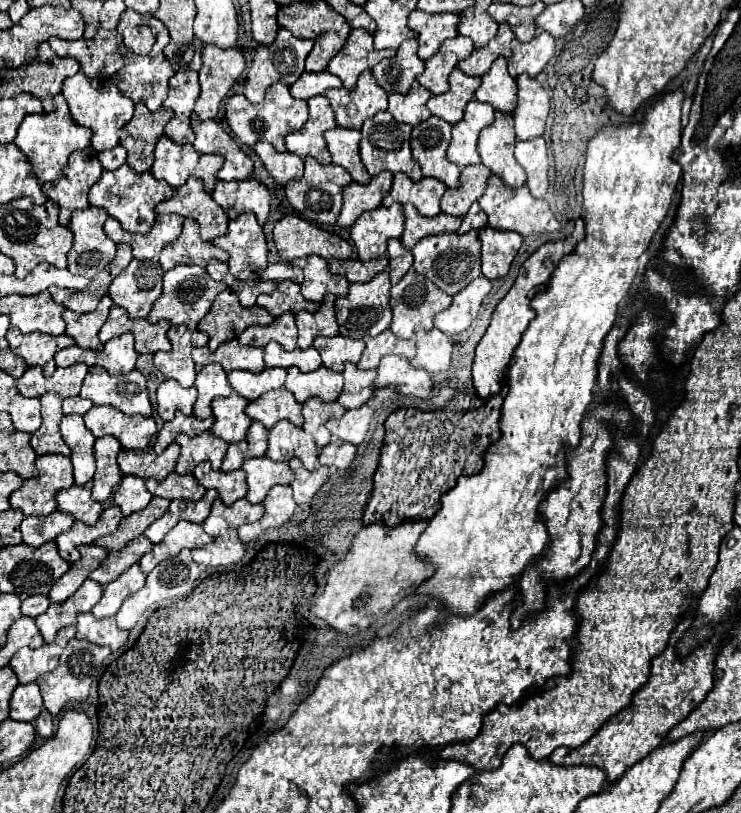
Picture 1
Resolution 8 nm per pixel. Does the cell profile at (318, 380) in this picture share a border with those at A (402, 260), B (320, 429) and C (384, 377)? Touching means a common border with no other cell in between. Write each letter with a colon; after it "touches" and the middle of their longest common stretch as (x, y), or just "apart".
A: apart
B: touches (319, 399)
C: apart

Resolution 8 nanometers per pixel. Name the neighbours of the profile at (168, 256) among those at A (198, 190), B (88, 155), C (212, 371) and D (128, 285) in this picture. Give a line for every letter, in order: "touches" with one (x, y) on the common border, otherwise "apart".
A: touches (198, 229)
B: apart
C: apart
D: touches (160, 264)

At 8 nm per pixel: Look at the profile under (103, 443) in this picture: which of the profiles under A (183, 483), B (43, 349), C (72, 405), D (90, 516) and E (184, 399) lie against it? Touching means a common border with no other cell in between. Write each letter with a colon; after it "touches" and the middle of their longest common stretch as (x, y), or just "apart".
A: apart
B: apart
C: apart
D: touches (91, 494)
E: apart

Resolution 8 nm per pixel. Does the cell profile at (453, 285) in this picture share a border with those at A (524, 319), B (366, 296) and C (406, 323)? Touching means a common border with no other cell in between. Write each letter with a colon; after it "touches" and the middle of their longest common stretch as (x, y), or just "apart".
A: apart
B: apart
C: touches (432, 282)

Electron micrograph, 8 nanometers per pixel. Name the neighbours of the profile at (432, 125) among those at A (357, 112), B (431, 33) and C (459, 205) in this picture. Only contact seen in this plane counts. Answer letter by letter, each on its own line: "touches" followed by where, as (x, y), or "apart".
A: apart
B: apart
C: touches (458, 180)

